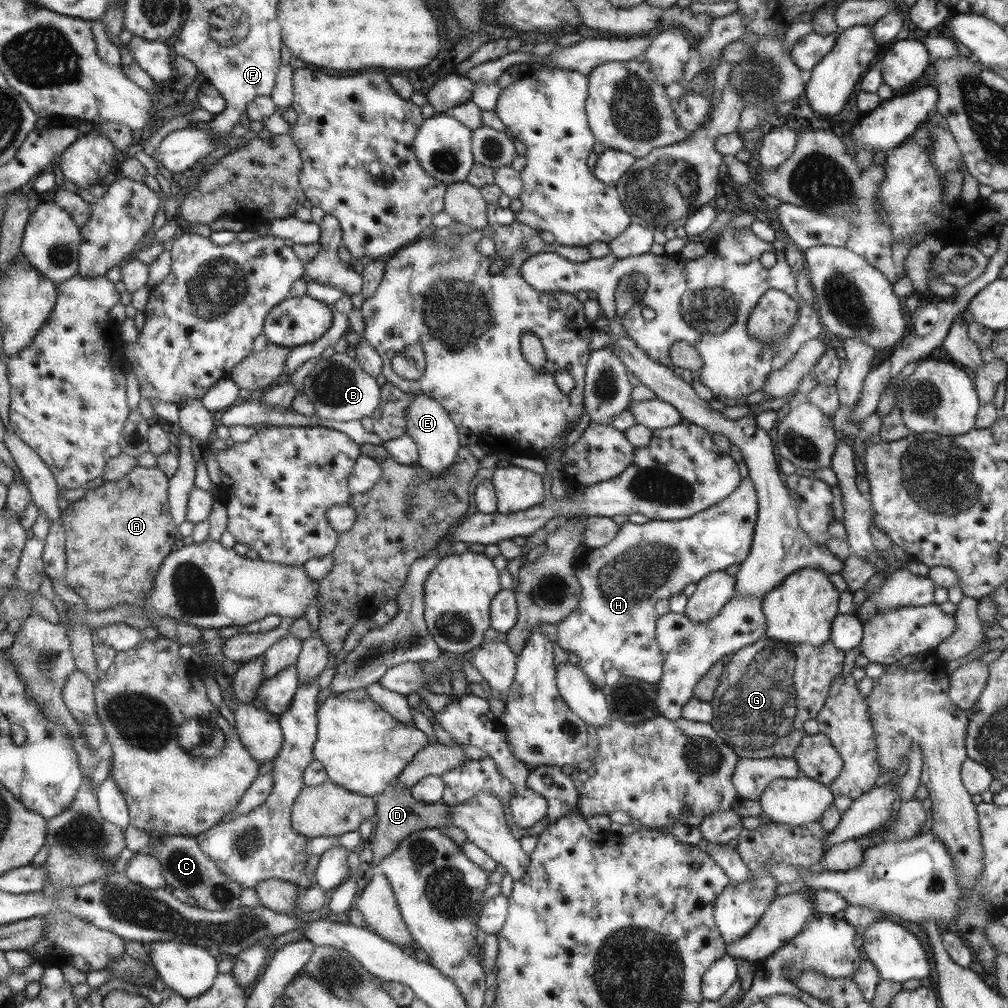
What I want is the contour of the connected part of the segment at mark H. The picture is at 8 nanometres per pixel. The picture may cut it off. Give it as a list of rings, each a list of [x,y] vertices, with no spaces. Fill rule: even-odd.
[[[745,477],[741,484],[721,502],[705,511],[681,520],[649,520],[634,524],[625,521],[615,538],[601,548],[593,548],[575,557],[575,576],[581,586],[578,608],[557,623],[556,641],[563,651],[579,658],[578,668],[596,688],[603,686],[602,664],[609,661],[611,667],[641,682],[657,684],[662,676],[663,658],[656,640],[656,623],[651,620],[651,606],[659,600],[678,595],[689,584],[697,584],[710,572],[725,570],[731,564],[741,564],[750,552],[757,522],[757,503],[754,485]]]

